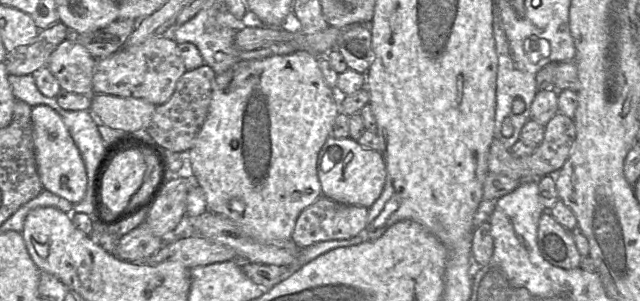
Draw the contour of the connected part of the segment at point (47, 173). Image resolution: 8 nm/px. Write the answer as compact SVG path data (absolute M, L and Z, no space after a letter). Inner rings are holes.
M47 105L31 110L33 146L38 175L44 189L65 198L73 205L82 201L87 189L87 173L79 149L60 115Z

